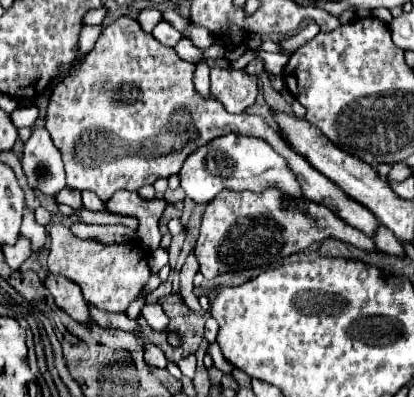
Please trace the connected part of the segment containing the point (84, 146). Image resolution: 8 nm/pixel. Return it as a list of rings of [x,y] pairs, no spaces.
[[[119,17],[107,25],[79,71],[65,77],[49,99],[45,127],[63,155],[67,187],[93,191],[99,199],[109,201],[119,189],[137,191],[143,185],[153,185],[159,177],[167,179],[179,173],[189,153],[217,137],[239,133],[267,141],[285,157],[289,169],[301,181],[305,199],[329,207],[345,223],[373,237],[379,221],[367,207],[349,199],[325,175],[309,167],[307,159],[297,155],[281,131],[271,127],[261,115],[229,113],[211,93],[209,97],[199,95],[193,85],[195,69],[195,63],[183,61],[173,47],[161,45],[133,17]]]

